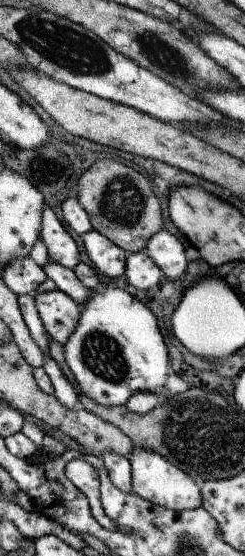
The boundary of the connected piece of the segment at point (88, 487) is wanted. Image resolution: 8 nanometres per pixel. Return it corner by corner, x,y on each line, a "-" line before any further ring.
73,459
65,467
65,477
76,484
78,488
86,496
88,496
91,502
91,510
93,519
97,520
97,523
101,524
101,527
106,530
117,529
115,521
110,518
103,509
100,500
100,479
99,473
95,471
93,465
89,465
89,462
83,459

